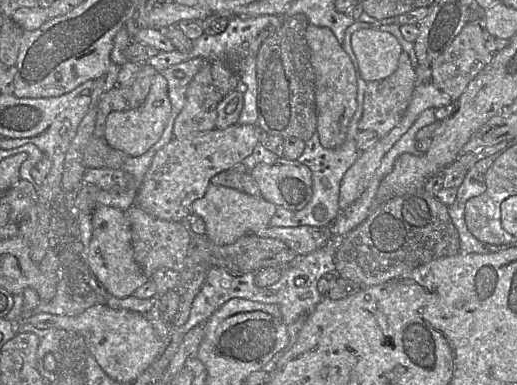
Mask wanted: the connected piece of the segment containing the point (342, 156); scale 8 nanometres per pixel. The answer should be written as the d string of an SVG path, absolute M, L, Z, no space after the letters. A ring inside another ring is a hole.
M357 108L348 126L347 137L344 143L334 149L328 149L321 145L319 135L315 132L306 141L303 153L297 159L298 162L308 166L312 171L312 197L309 203L301 210L291 211L282 207L277 207L276 213L270 220L273 227L330 227L340 212L339 194L341 179L348 169L357 161L359 151L356 146L356 135L359 132L359 121L363 114L363 108Z

